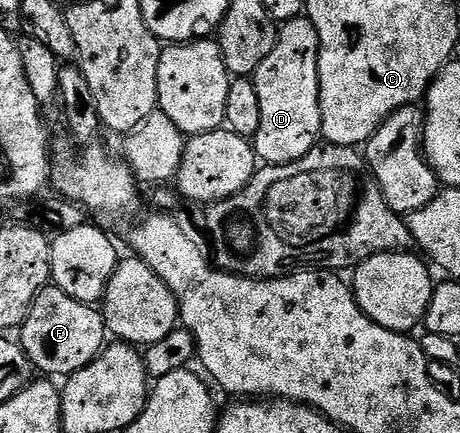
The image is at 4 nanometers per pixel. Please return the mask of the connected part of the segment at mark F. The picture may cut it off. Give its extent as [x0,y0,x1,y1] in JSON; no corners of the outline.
[19,283,105,379]

